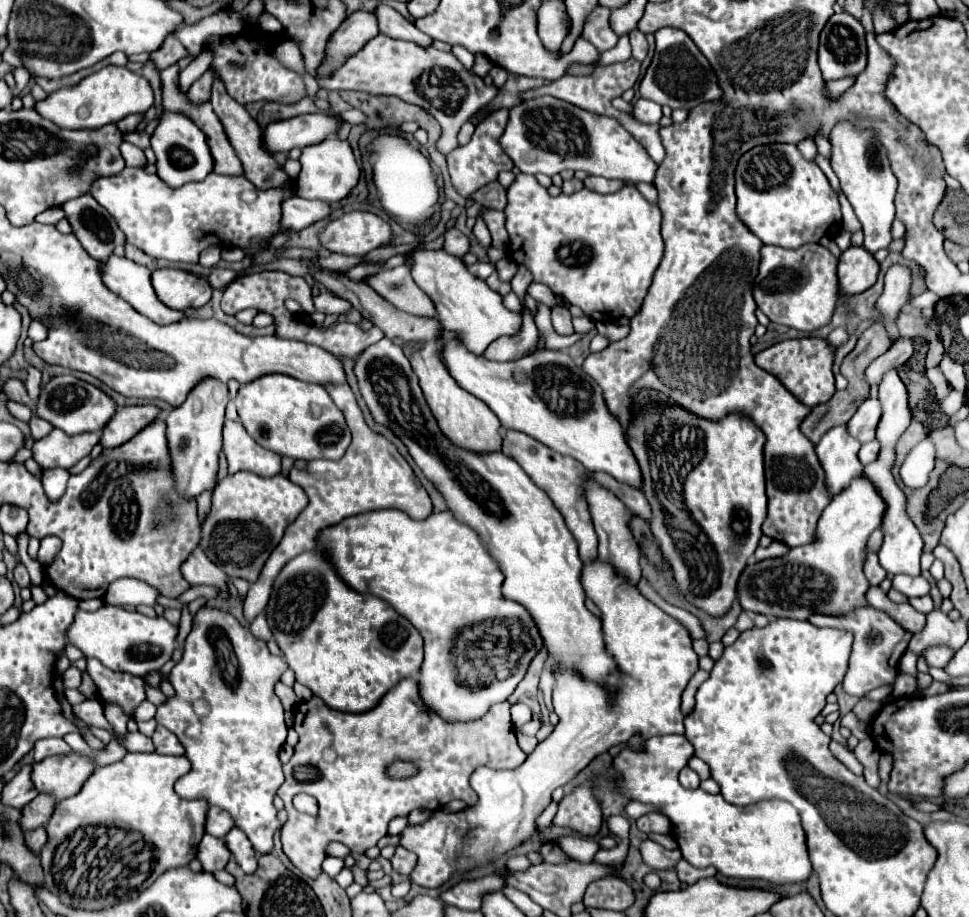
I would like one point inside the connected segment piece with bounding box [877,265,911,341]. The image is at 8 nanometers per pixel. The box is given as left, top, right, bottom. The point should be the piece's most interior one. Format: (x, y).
(898, 279)

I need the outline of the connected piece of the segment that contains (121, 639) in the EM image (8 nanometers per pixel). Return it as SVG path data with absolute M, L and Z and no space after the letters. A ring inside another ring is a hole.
M103 605L93 613L77 611L75 621L67 631L67 641L77 645L85 657L95 657L113 671L125 671L143 677L147 671L161 669L171 659L177 633L177 625L169 623L165 617L145 617L137 611Z

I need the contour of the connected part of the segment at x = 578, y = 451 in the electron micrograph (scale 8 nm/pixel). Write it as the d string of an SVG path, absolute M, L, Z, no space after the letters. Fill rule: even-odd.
M447 341L443 359L453 379L479 397L499 417L503 429L521 431L549 449L581 461L589 471L605 471L635 489L643 487L639 463L625 441L619 419L607 409L603 391L565 351L537 349L517 361L499 363L473 357L457 341Z

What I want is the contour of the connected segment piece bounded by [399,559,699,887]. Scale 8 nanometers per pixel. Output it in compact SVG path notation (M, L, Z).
M599 559L583 563L581 571L581 585L585 589L585 595L601 609L601 623L603 633L607 637L607 647L613 659L617 661L617 673L615 679L619 681L619 687L613 691L613 697L605 685L593 683L583 679L573 669L567 669L557 677L557 683L553 687L553 709L561 717L555 731L541 741L535 751L527 757L527 761L515 769L515 771L495 771L479 767L473 773L473 791L479 795L477 805L467 807L461 813L445 813L435 811L427 821L419 825L407 825L399 835L399 845L413 851L419 861L413 869L411 879L417 885L423 887L439 887L443 885L453 873L467 871L475 865L481 865L489 861L491 857L503 855L535 833L537 825L535 819L543 813L543 809L551 803L551 793L557 787L563 787L569 779L573 779L587 763L609 751L613 745L625 745L633 733L641 735L643 739L655 737L655 735L669 735L669 733L685 733L683 729L683 713L681 713L681 695L691 681L691 677L699 671L699 655L693 651L693 639L685 625L681 625L677 619L669 617L665 611L661 611L657 605L647 601L637 587L633 587L611 563L603 563Z

